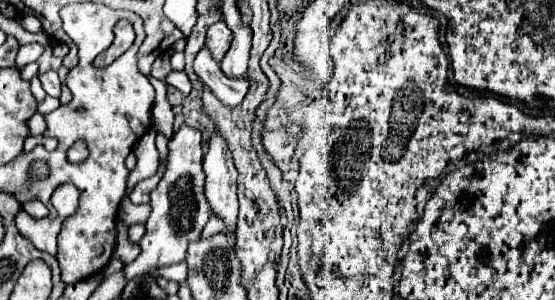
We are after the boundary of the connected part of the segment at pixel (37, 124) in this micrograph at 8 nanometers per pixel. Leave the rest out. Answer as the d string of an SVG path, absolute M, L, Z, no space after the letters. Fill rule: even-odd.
M34 114L30 120L28 120L28 136L40 136L44 130L46 130L46 124L44 124L44 118L42 114Z

